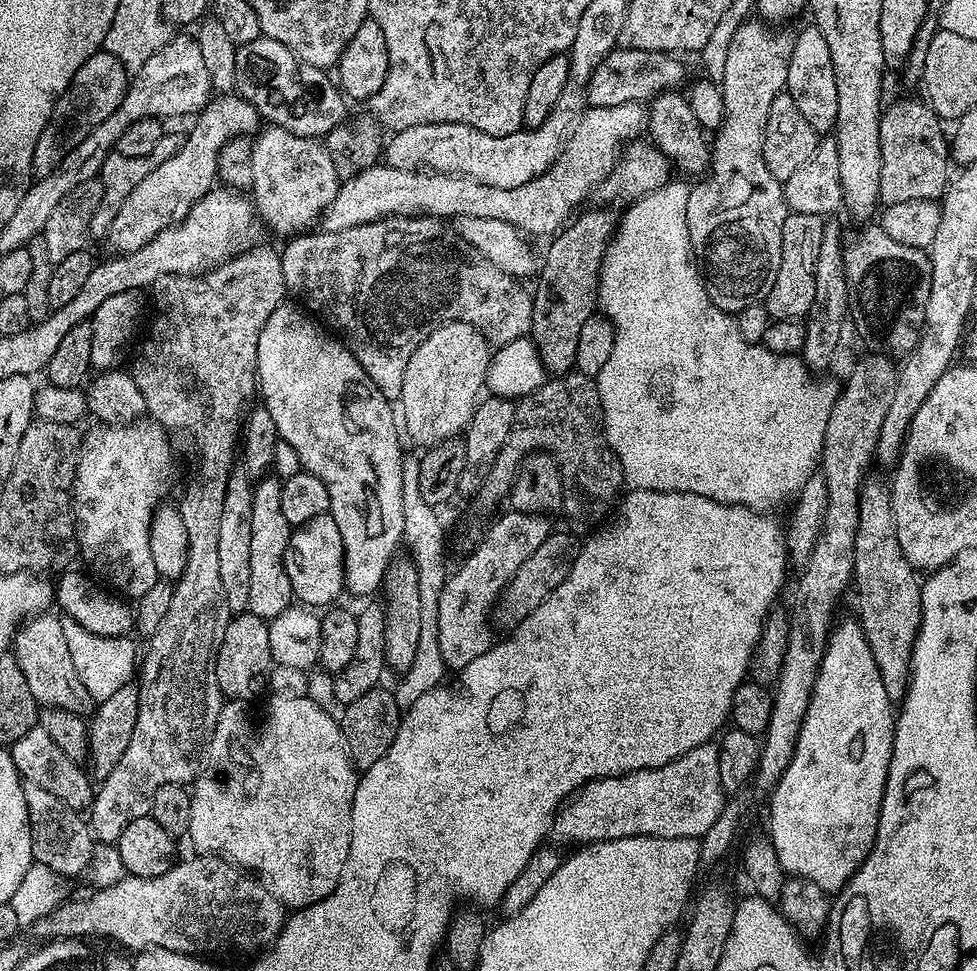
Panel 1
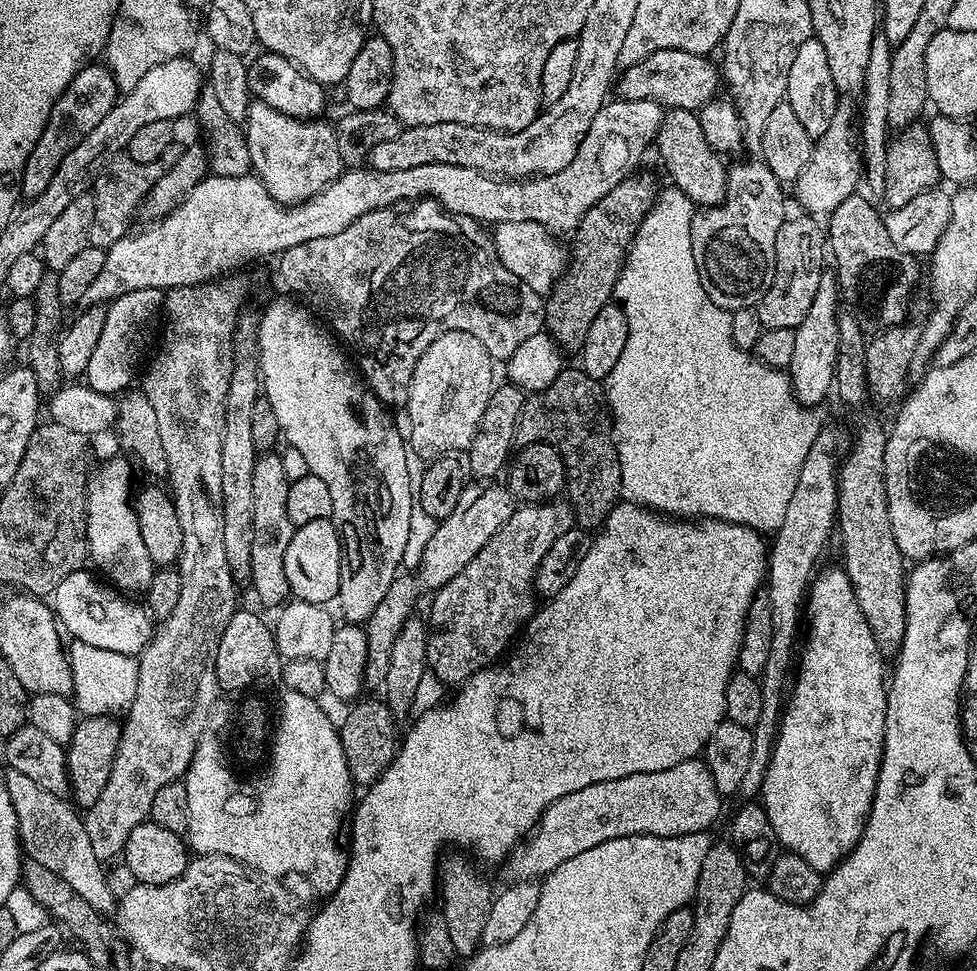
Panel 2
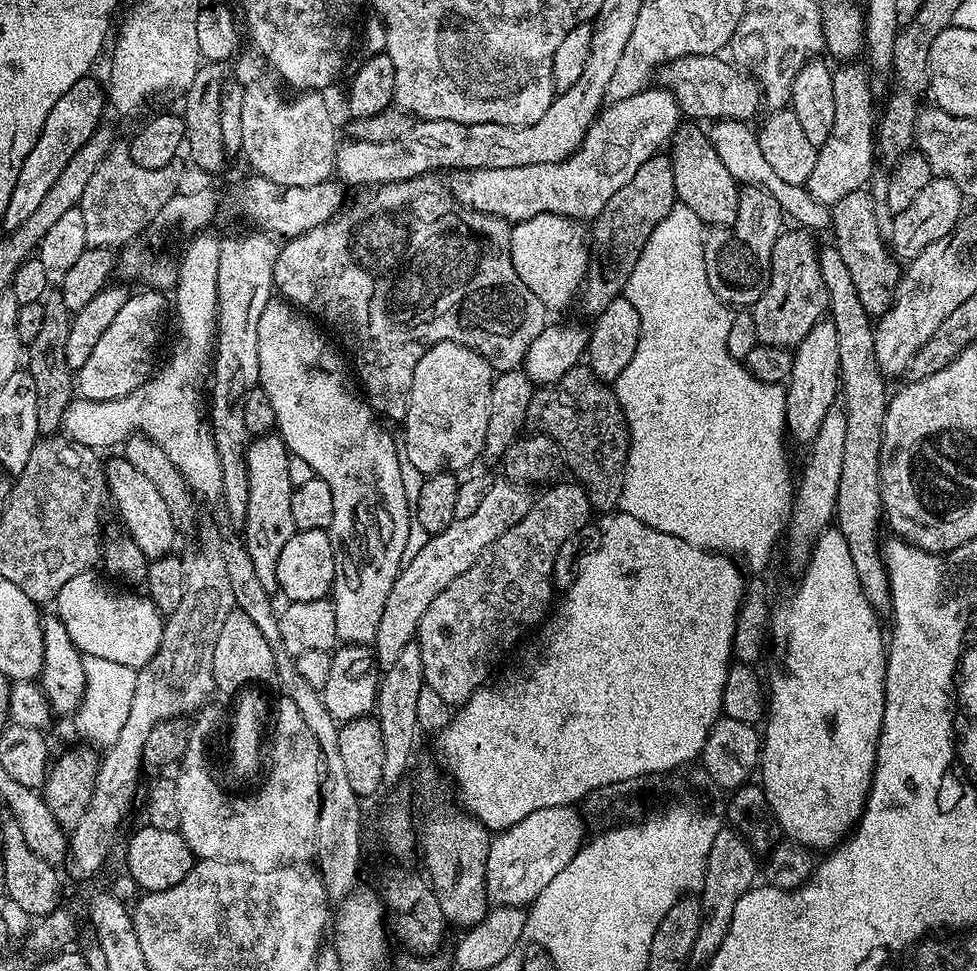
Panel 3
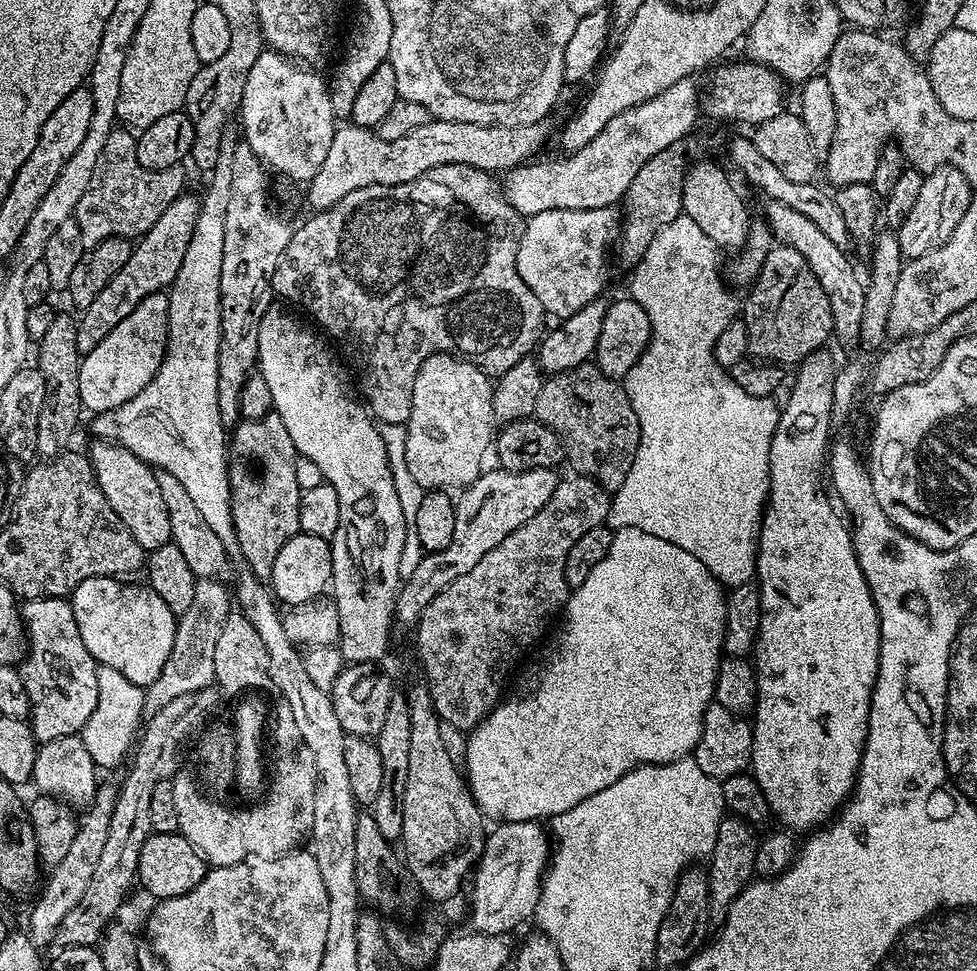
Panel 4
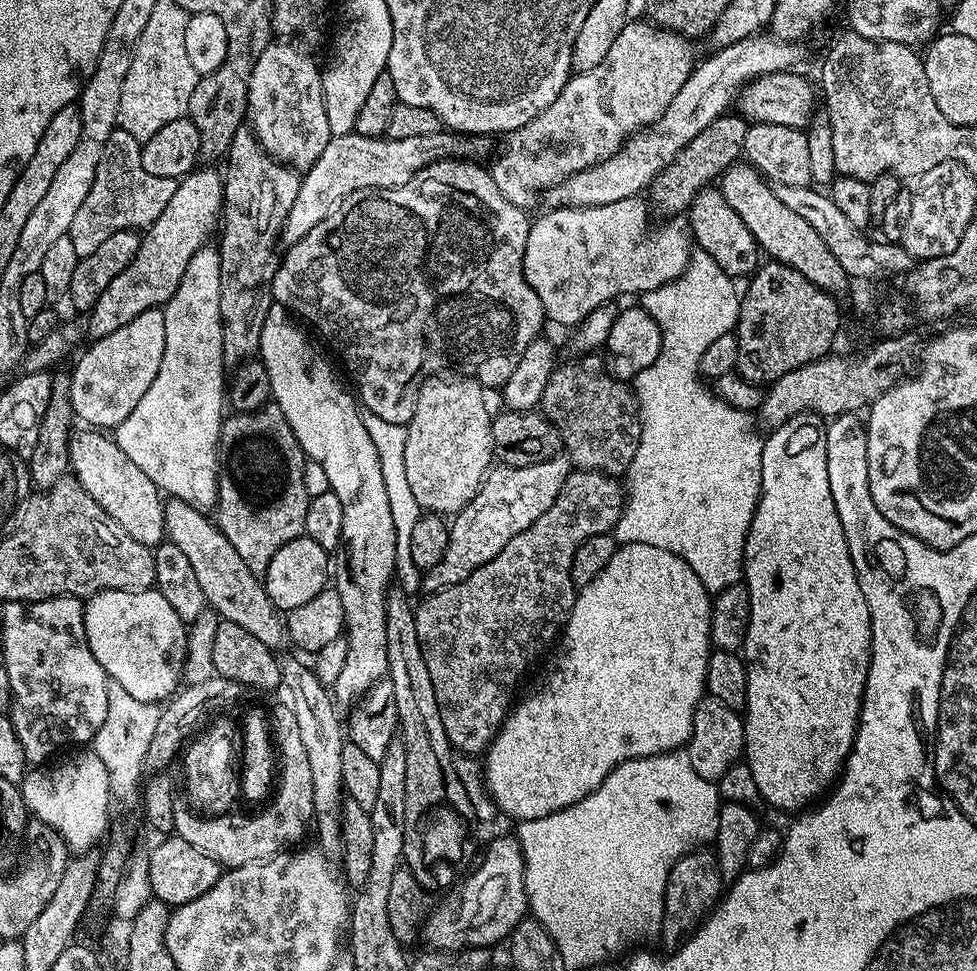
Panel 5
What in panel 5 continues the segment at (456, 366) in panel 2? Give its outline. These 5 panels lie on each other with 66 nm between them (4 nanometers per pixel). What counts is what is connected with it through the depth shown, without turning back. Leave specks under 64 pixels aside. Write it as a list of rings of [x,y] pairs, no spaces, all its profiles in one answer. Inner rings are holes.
[[[440,379],[424,381],[414,418],[406,425],[406,478],[420,509],[448,518],[471,502],[493,467],[493,413],[488,412],[486,389],[477,380]]]

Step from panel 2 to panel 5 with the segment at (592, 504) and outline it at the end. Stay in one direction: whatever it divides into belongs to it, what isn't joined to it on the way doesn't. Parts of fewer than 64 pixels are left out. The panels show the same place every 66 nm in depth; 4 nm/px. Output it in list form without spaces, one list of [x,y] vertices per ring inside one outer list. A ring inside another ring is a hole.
[[[580,354],[572,359],[576,360],[568,360],[565,364],[563,361],[563,363],[553,370],[550,382],[546,382],[546,394],[542,394],[540,408],[544,413],[544,417],[558,430],[563,451],[577,469],[585,472],[601,472],[607,476],[615,476],[617,478],[623,477],[627,473],[630,462],[634,462],[634,454],[638,450],[638,442],[640,441],[640,407],[636,404],[635,391],[625,381],[618,379],[617,376],[613,376],[599,355]]]

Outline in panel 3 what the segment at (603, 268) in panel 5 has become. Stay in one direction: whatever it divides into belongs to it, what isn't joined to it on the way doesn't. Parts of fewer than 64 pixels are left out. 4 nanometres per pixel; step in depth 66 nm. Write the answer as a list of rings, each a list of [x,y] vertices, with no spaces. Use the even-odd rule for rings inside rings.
[[[540,214],[536,218],[513,223],[510,234],[510,258],[522,282],[538,297],[545,309],[564,308],[577,299],[590,263],[590,236],[579,220],[558,214]]]

